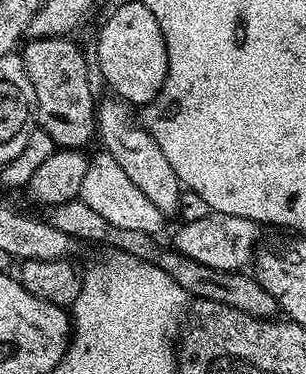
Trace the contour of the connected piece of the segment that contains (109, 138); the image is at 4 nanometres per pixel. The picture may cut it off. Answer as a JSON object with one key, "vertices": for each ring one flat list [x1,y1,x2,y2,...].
{"vertices":[[101,99,96,109,96,130,98,140,104,143,101,144,103,151,107,152,110,158,114,158,118,166,122,166,122,170,130,177,130,182,134,182,134,186,138,186,138,190,142,190,142,194,146,194,146,198,150,198,150,202,154,202,160,212,175,213,180,205,182,185,177,180,170,162,166,162,166,154,162,154,158,142,150,138,148,131,138,123,137,117,128,113,131,111,123,100,106,99]]}

